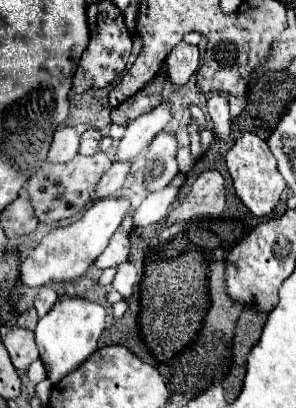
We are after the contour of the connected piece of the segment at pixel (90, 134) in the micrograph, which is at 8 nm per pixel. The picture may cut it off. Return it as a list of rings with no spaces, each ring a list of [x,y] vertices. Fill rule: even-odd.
[[[86,131],[82,135],[82,141],[80,141],[80,153],[82,155],[92,155],[92,153],[98,153],[100,151],[100,141],[102,141],[102,135],[100,131]]]

